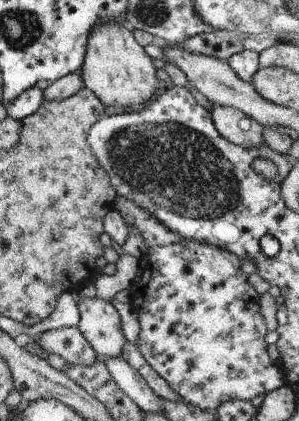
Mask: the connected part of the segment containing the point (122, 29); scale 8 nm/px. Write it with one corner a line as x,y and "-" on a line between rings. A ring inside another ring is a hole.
102,22
90,30
84,64
80,69
82,80
110,112
141,109
153,99
156,89
163,86
156,76
156,70
152,58
128,27

